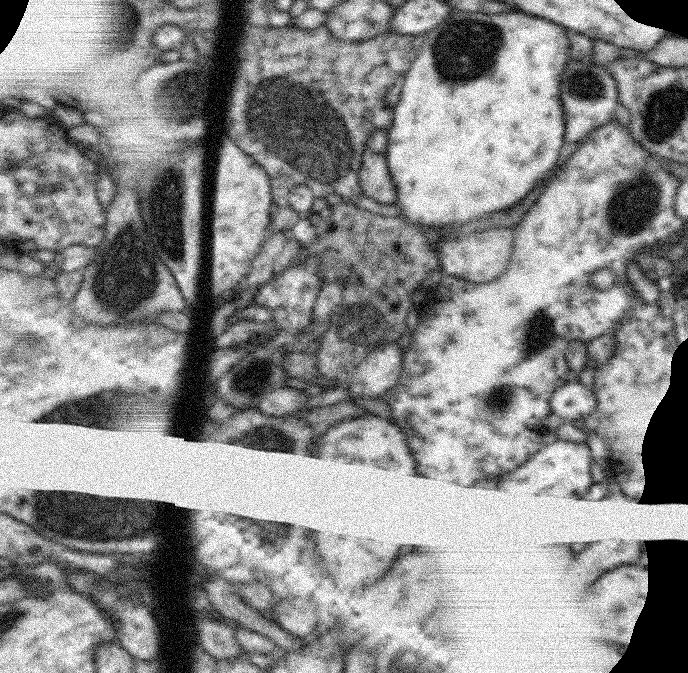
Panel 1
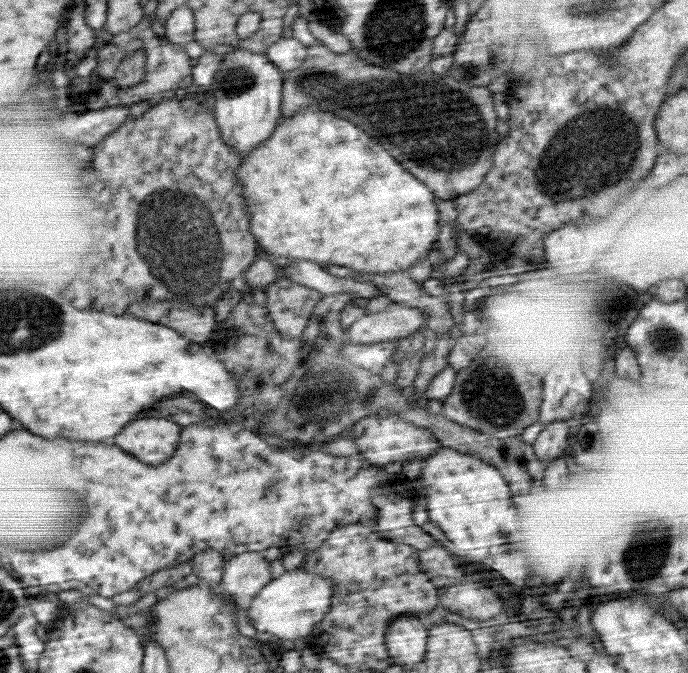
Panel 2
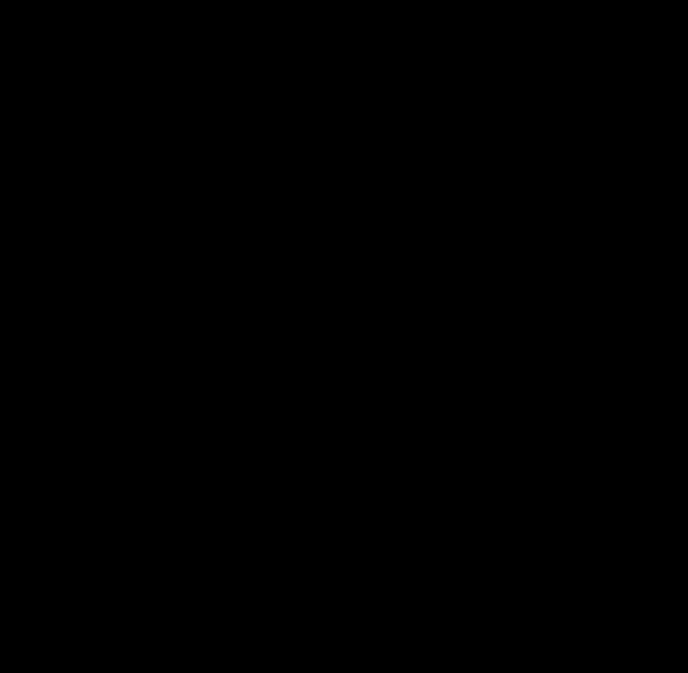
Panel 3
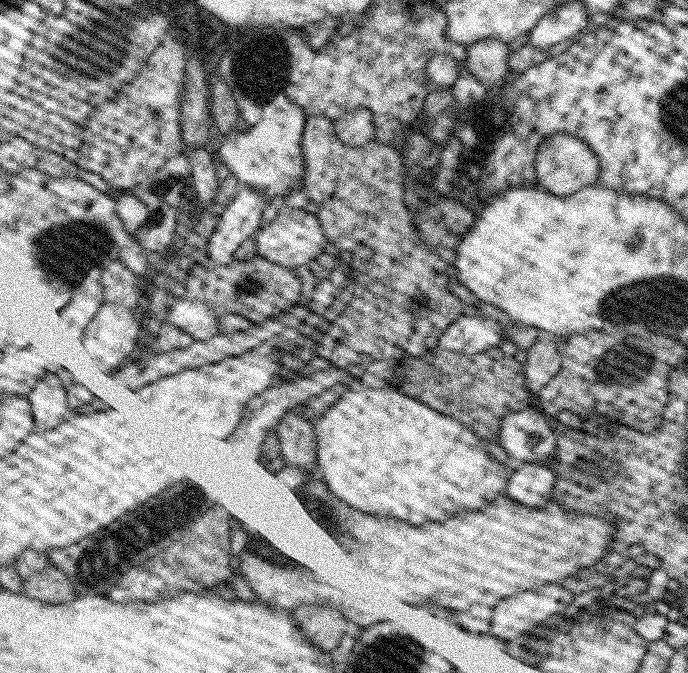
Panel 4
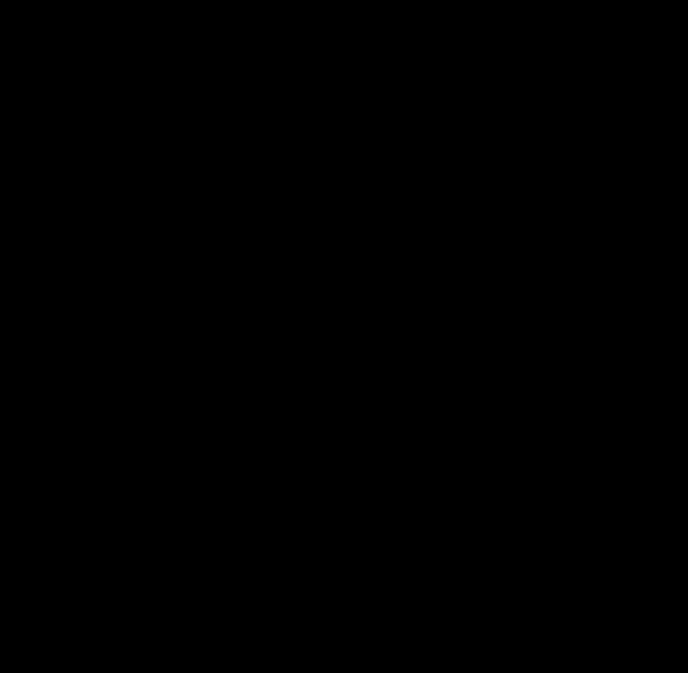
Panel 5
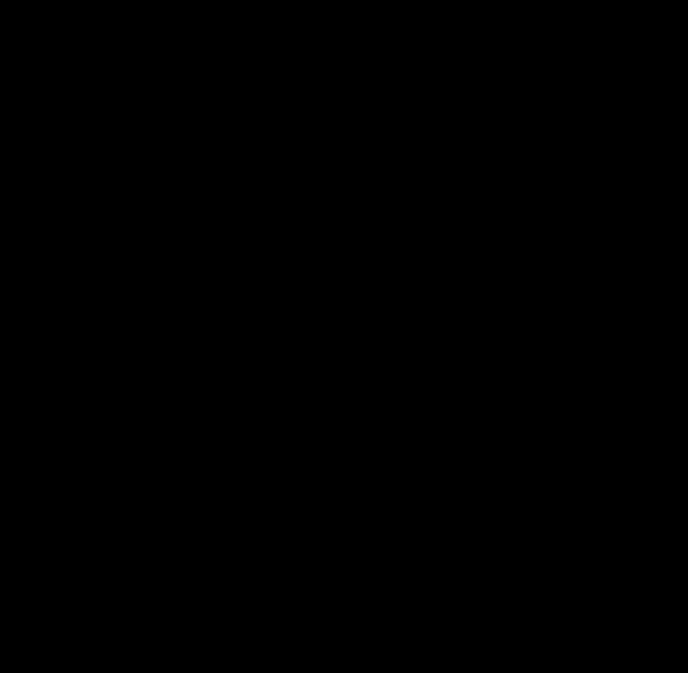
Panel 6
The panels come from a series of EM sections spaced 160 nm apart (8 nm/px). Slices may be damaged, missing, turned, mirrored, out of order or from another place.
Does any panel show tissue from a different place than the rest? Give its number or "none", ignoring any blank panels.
none

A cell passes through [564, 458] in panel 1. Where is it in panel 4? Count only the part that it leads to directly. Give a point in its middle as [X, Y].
[505, 10]

